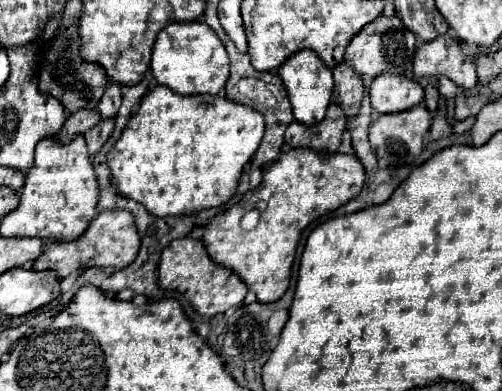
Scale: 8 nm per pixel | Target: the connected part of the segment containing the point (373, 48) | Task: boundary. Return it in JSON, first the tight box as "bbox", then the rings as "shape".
{"bbox":[345,16,417,78],"shape":[[[379,16],[373,22],[369,22],[369,26],[365,26],[353,42],[349,42],[349,48],[345,52],[345,60],[347,60],[347,64],[351,64],[351,68],[359,76],[375,78],[383,72],[411,76],[415,44],[417,44],[415,34],[405,28],[405,24],[401,22],[399,16],[391,16],[391,18]]]}

